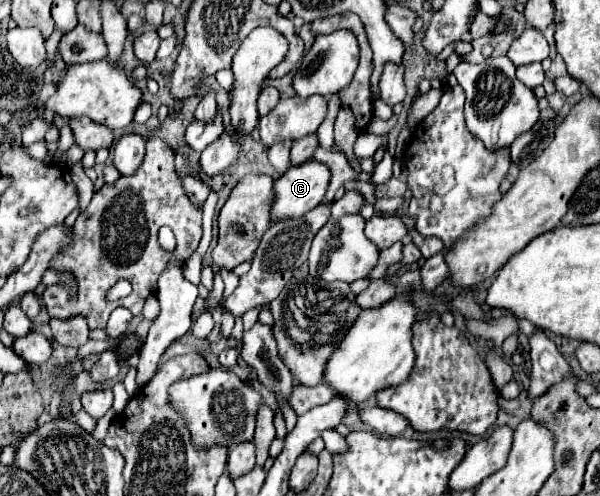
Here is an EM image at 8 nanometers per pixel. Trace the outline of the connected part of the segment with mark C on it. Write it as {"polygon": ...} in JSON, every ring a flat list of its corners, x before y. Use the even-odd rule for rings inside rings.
{"polygon":[[308,159,302,165,290,167,276,183,276,201,272,209,272,221,284,217,300,217,308,209,316,207,328,189,330,167,316,159]]}

